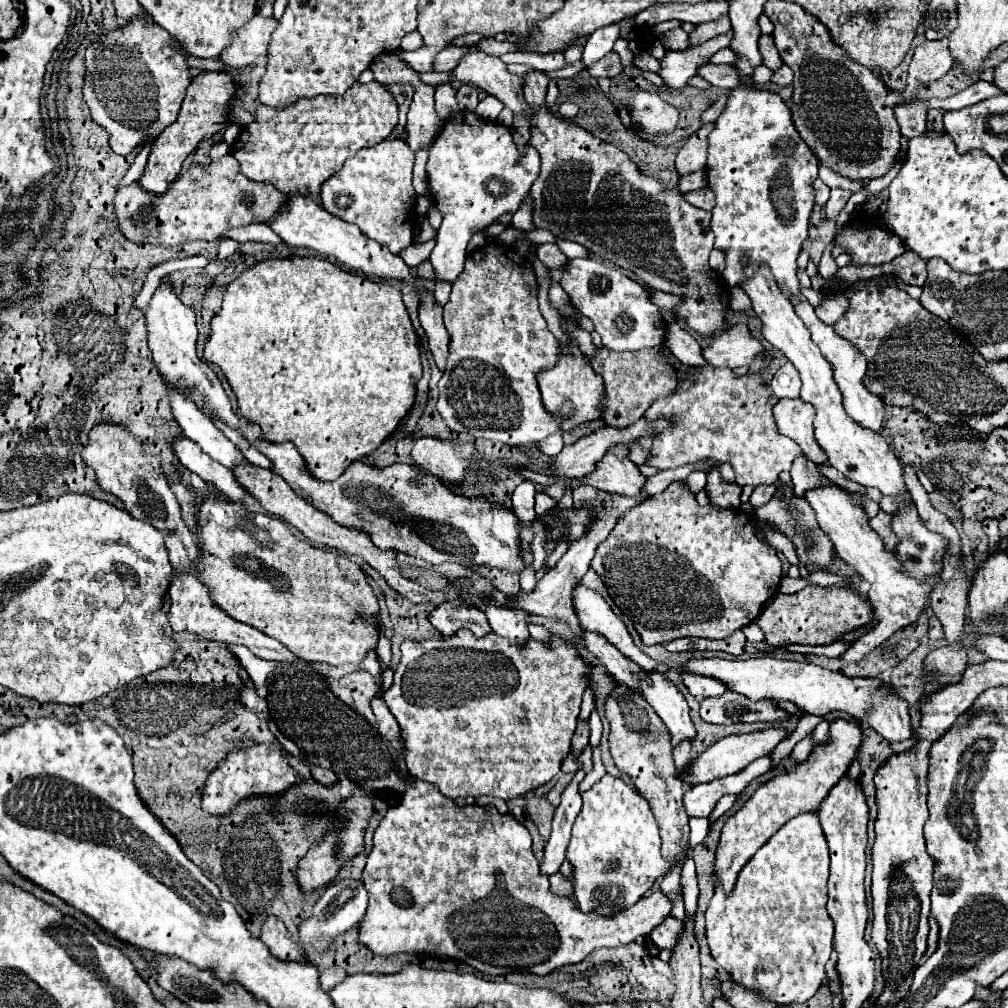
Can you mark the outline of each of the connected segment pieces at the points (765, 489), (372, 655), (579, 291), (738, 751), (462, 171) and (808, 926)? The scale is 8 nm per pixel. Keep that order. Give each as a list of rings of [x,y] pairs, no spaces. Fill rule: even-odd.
[[[763,485],[763,487],[755,487],[755,491],[753,491],[753,495],[751,495],[749,501],[751,501],[751,505],[761,507],[761,505],[765,505],[765,503],[769,503],[769,501],[773,499],[775,491],[777,491],[777,485]]]
[[[371,649],[371,651],[365,655],[365,659],[363,659],[363,669],[369,671],[369,673],[377,679],[377,683],[381,683],[381,673],[379,673],[379,665],[377,665],[377,653],[375,653],[375,649]]]
[[[571,259],[561,277],[561,287],[585,317],[595,323],[595,331],[603,337],[603,345],[611,351],[651,349],[665,341],[661,329],[661,311],[651,303],[651,295],[643,285],[629,279],[617,267],[601,263],[601,259]]]
[[[771,727],[771,729],[747,733],[747,735],[723,737],[715,745],[711,745],[707,751],[703,751],[697,759],[693,759],[683,771],[679,771],[677,777],[687,785],[699,785],[699,783],[709,783],[709,781],[715,781],[715,779],[721,779],[721,777],[727,777],[727,775],[735,775],[735,773],[743,771],[755,759],[771,755],[773,749],[779,745],[779,741],[783,741],[787,735],[789,735],[787,729]]]
[[[455,113],[441,133],[437,135],[433,147],[429,149],[427,179],[429,191],[443,213],[443,223],[437,233],[435,249],[429,263],[435,271],[435,281],[455,283],[465,263],[465,247],[473,233],[497,221],[505,213],[515,213],[529,193],[531,183],[539,175],[539,153],[535,147],[527,147],[527,155],[521,157],[509,127],[483,121],[475,113]],[[491,181],[499,181],[499,191],[485,191]]]
[[[817,811],[799,815],[781,827],[743,867],[731,895],[715,891],[707,917],[707,941],[711,947],[713,959],[727,971],[737,983],[751,987],[761,993],[761,997],[775,1001],[777,1005],[805,1003],[809,1001],[823,977],[825,965],[833,951],[833,923],[827,915],[827,867],[829,851],[827,839],[819,827]]]

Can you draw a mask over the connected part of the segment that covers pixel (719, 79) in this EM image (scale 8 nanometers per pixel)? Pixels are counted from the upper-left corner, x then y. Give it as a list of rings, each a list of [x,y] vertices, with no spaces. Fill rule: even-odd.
[[[707,63],[707,65],[701,65],[697,69],[697,75],[703,77],[707,83],[711,83],[713,87],[719,87],[719,89],[729,89],[737,83],[737,71],[733,69],[733,65],[713,65],[713,63]]]

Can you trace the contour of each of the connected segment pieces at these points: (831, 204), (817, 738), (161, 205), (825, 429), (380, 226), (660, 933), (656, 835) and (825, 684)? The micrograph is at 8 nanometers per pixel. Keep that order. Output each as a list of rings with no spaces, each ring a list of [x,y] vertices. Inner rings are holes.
[[[831,189],[831,197],[827,201],[827,219],[837,219],[837,215],[841,213],[841,209],[845,207],[847,199],[851,197],[853,193],[851,191],[843,191],[843,189]]]
[[[821,721],[815,731],[813,731],[813,747],[819,747],[819,745],[825,745],[829,739],[829,723],[827,721]]]
[[[231,153],[209,165],[193,165],[183,177],[175,179],[171,191],[159,195],[159,199],[155,199],[155,195],[143,195],[135,183],[119,189],[113,199],[119,231],[135,243],[147,241],[153,245],[179,245],[195,239],[217,241],[227,229],[259,223],[259,219],[271,219],[275,209],[279,209],[279,203],[283,203],[283,193],[271,185],[255,183],[241,175],[239,163],[235,163]],[[243,191],[255,195],[255,211],[247,211],[247,207],[239,203]],[[255,215],[259,215],[259,219],[255,219]]]
[[[761,265],[757,271],[743,279],[739,287],[749,295],[753,311],[763,321],[763,337],[779,351],[787,355],[787,359],[795,365],[795,369],[801,373],[801,399],[805,403],[811,403],[815,407],[815,439],[823,447],[823,451],[829,455],[829,463],[841,471],[847,479],[857,481],[865,487],[875,487],[883,495],[899,497],[903,491],[907,491],[903,481],[903,467],[897,459],[891,445],[881,435],[871,435],[871,431],[863,431],[859,423],[855,423],[843,407],[843,395],[833,379],[833,371],[829,361],[821,355],[819,347],[811,341],[811,335],[805,327],[805,323],[795,313],[793,303],[783,297],[779,291],[769,267]]]
[[[385,139],[371,149],[359,151],[355,157],[349,157],[343,163],[339,173],[323,183],[323,209],[339,219],[345,219],[347,223],[357,225],[365,235],[387,245],[391,253],[399,253],[411,245],[413,229],[417,223],[417,195],[411,185],[413,161],[415,153],[407,147],[405,141],[397,139]]]
[[[669,917],[665,919],[659,927],[655,927],[655,931],[651,931],[651,941],[655,943],[657,949],[667,949],[667,951],[675,951],[677,941],[683,935],[683,925],[681,921]]]
[[[603,775],[603,779],[583,793],[583,809],[573,825],[573,837],[565,855],[573,865],[573,895],[577,899],[577,907],[583,913],[595,911],[601,917],[613,917],[615,913],[635,905],[669,871],[669,861],[661,855],[661,845],[659,826],[647,807],[647,799],[621,779]]]
[[[759,657],[759,659],[689,659],[677,665],[683,673],[697,673],[723,683],[729,691],[735,691],[749,701],[769,699],[773,703],[791,701],[805,715],[827,715],[831,711],[843,711],[857,719],[863,725],[873,727],[887,741],[903,741],[911,737],[911,717],[909,703],[901,699],[889,683],[871,677],[845,677],[841,673],[833,673],[829,669],[821,669],[813,663],[799,661],[783,661],[775,657]]]

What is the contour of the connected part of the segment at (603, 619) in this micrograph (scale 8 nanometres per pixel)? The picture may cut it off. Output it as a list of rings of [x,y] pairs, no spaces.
[[[579,583],[573,589],[573,609],[583,631],[603,635],[613,647],[621,651],[623,657],[639,665],[643,671],[657,671],[657,661],[653,661],[633,643],[625,623],[611,611],[597,591],[591,591]]]

